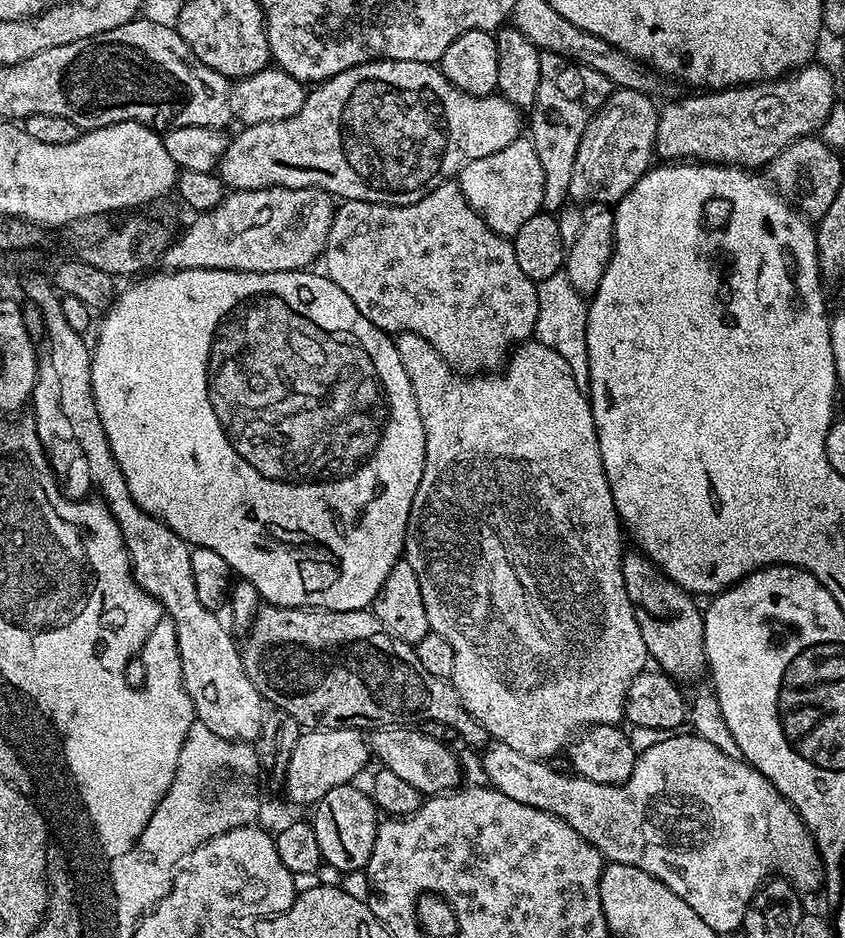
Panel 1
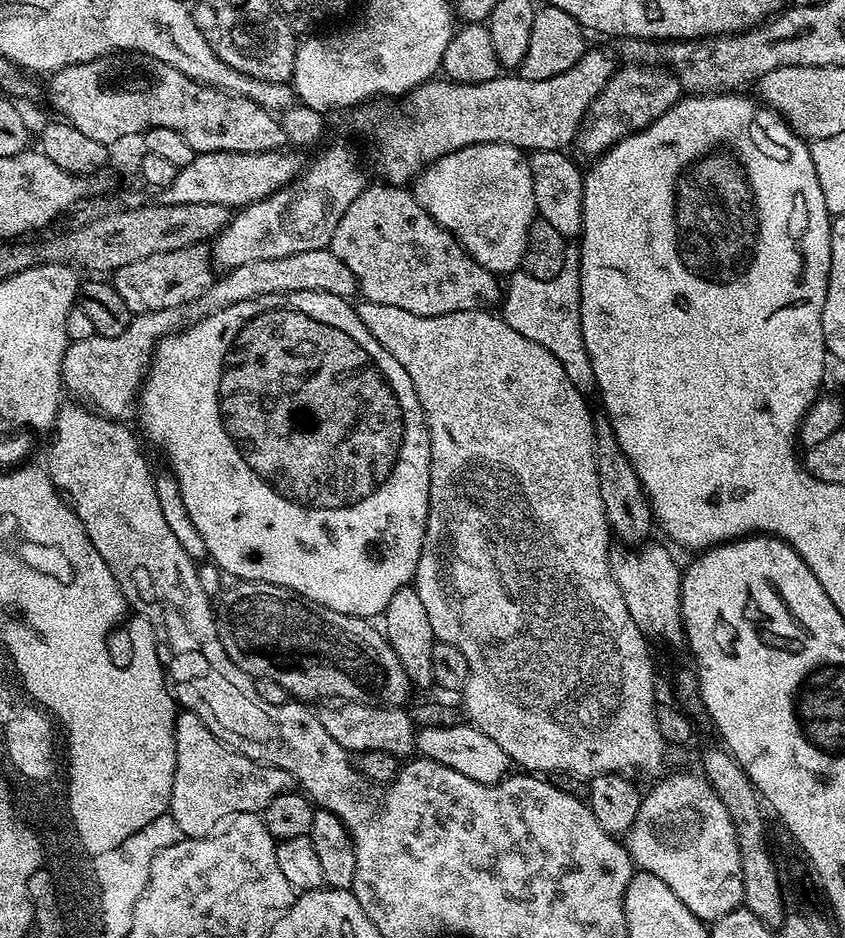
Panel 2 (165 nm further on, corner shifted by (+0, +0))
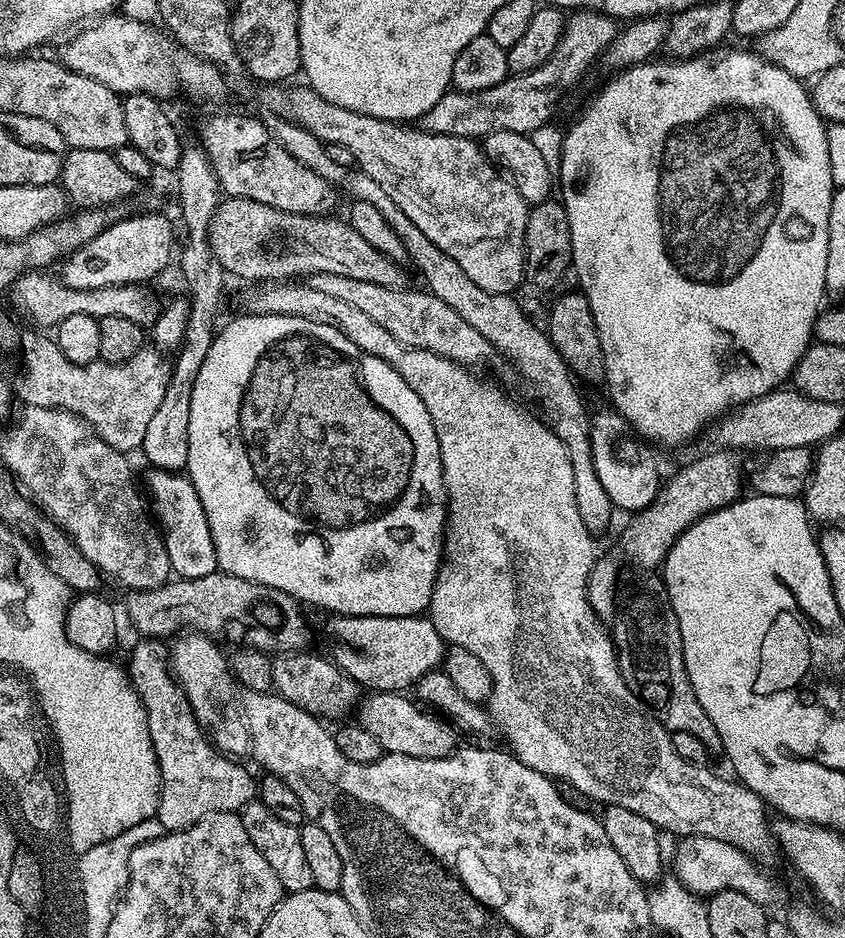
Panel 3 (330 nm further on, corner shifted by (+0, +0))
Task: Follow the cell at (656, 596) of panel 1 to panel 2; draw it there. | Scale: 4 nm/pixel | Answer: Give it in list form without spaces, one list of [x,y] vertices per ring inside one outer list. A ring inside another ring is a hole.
[[[607,415],[595,417],[596,425],[596,469],[598,470],[598,490],[602,490],[602,506],[608,519],[611,535],[616,536],[621,545],[640,546],[651,541],[652,528],[654,532],[654,517],[652,505],[648,502],[648,495],[640,484],[634,466],[630,466],[630,458],[618,446],[618,438],[612,429],[612,423]]]

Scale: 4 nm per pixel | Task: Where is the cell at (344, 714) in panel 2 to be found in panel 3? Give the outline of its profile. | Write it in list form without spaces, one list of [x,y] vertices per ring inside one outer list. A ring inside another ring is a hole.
[[[312,650],[273,655],[272,669],[275,695],[320,718],[346,715],[352,708],[352,700],[359,701],[362,696],[362,689],[356,681],[349,678],[329,657],[327,660],[324,656],[315,656]]]

